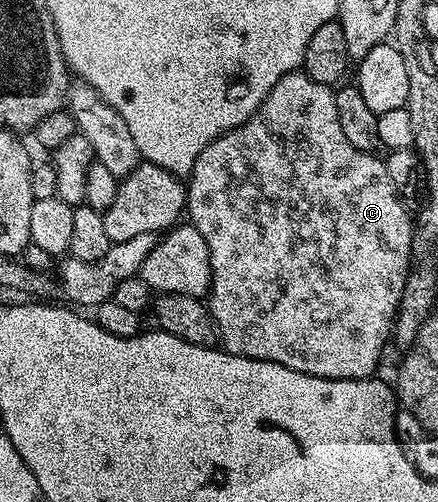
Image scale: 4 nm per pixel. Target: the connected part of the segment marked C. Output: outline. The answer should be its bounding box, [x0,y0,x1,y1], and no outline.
[187,72,415,380]

